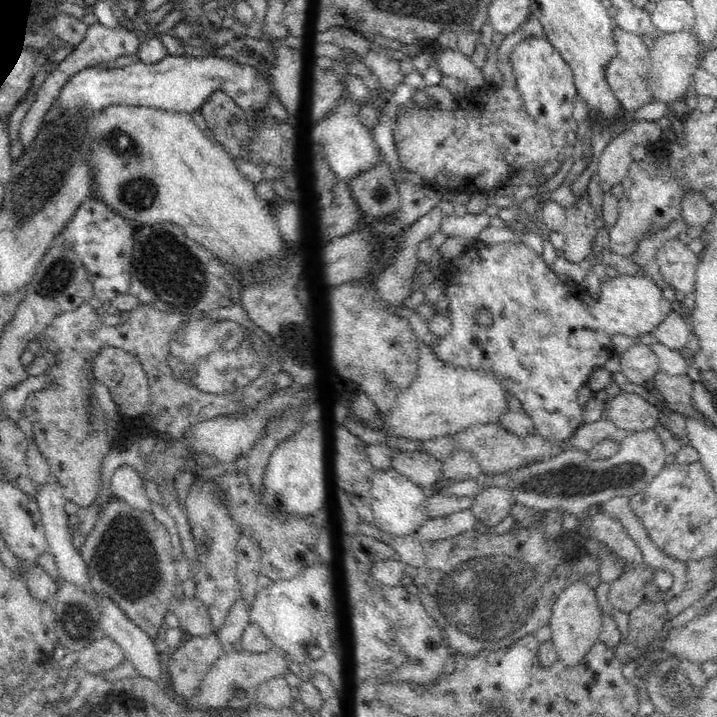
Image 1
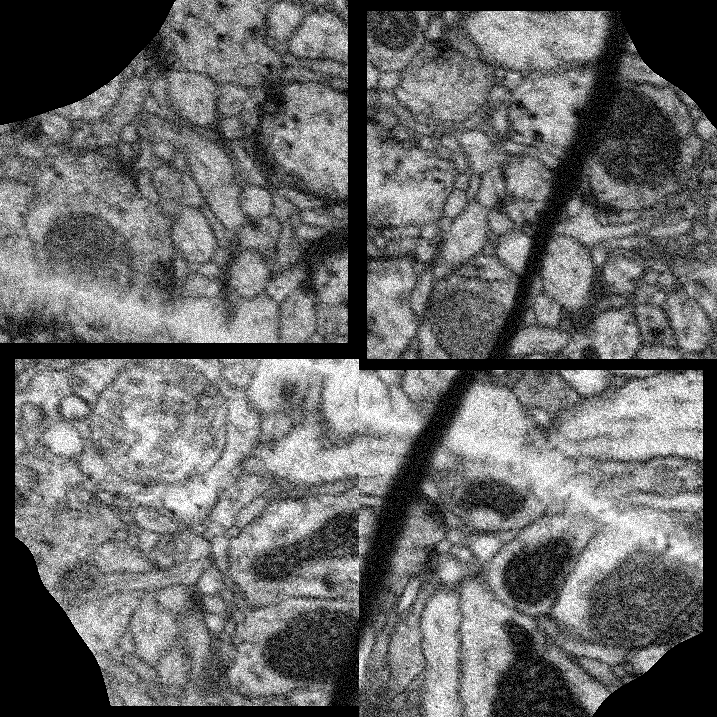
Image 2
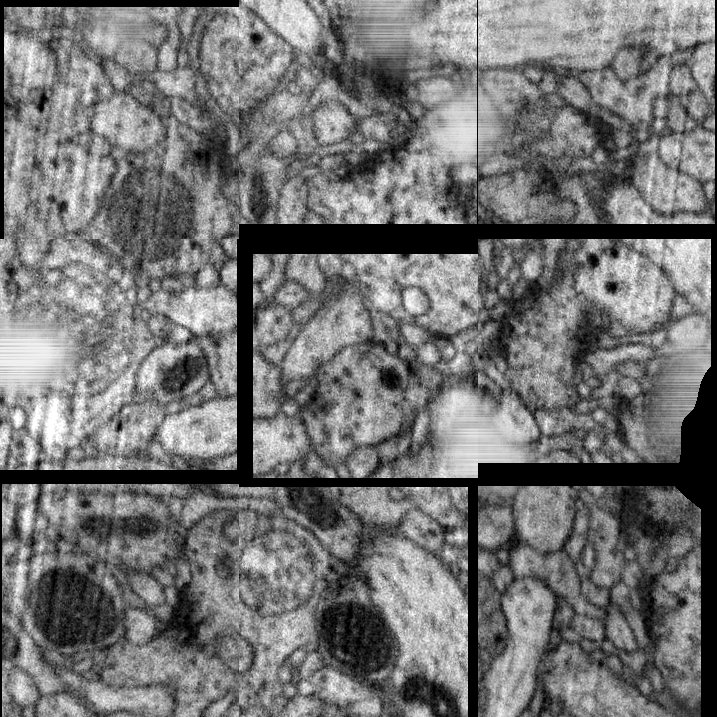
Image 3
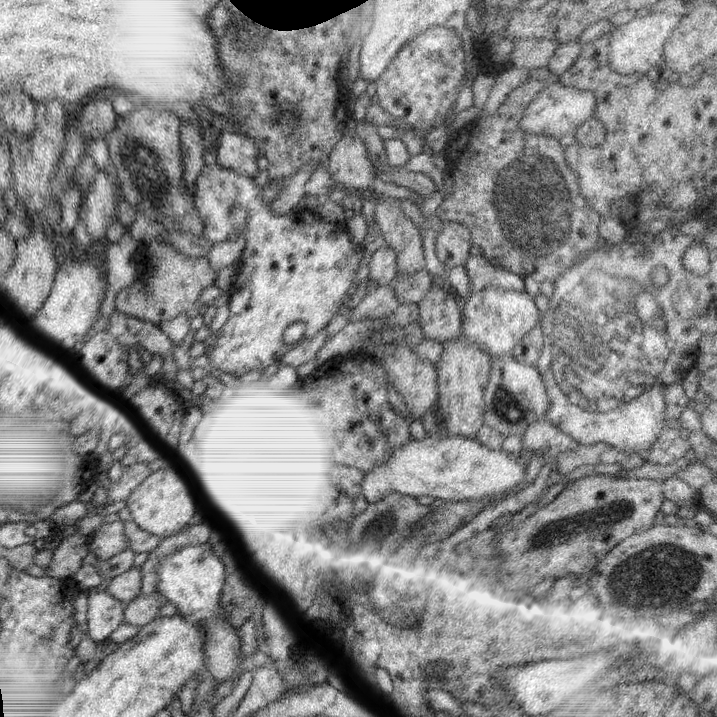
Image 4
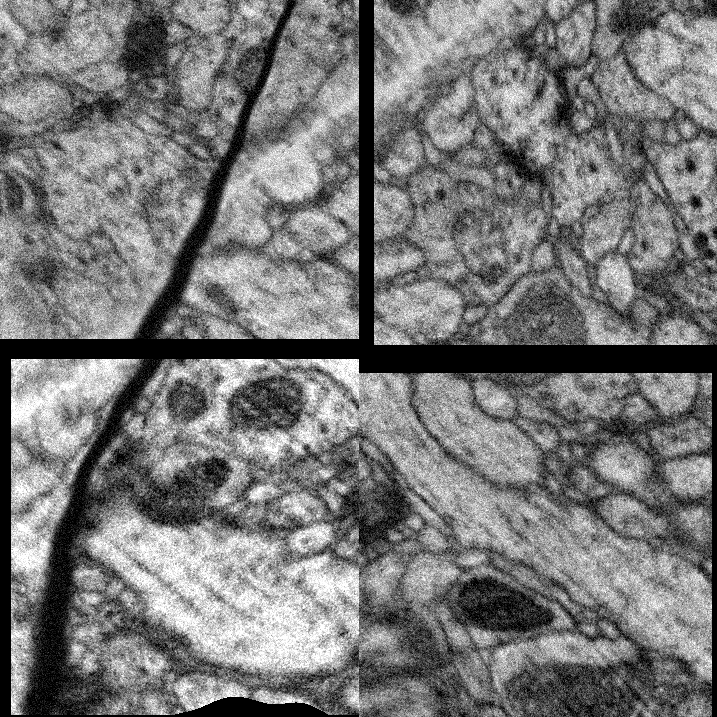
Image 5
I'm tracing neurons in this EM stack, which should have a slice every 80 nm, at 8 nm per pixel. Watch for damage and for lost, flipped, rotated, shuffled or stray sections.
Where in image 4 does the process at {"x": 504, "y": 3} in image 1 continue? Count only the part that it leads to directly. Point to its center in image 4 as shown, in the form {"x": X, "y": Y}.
{"x": 14, "y": 393}

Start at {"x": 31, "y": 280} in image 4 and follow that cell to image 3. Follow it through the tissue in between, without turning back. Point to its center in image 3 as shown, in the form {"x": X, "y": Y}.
{"x": 671, "y": 192}

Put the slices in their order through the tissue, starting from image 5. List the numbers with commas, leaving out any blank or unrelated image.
5, 2, 4, 3, 1

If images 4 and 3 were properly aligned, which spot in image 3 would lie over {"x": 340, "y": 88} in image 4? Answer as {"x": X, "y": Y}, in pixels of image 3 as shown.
{"x": 328, "y": 41}

